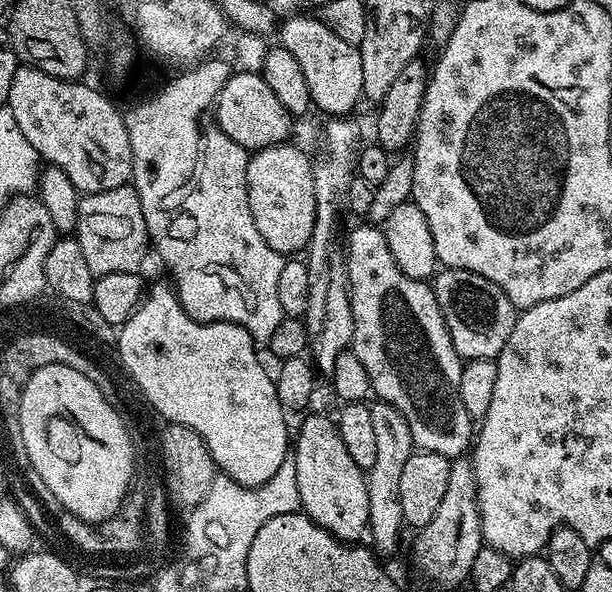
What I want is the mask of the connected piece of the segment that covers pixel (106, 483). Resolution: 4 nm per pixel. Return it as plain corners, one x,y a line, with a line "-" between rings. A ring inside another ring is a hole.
46,363
44,369
36,369
36,373
21,384
20,391
22,395
17,396
20,433
33,468
69,513
90,524
111,518
126,499
136,462
136,448
130,439
128,423
122,420
123,412
113,408
84,373
59,363

